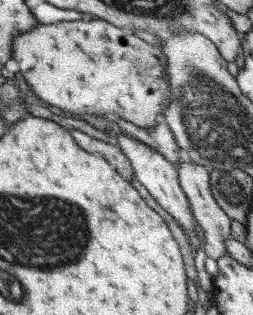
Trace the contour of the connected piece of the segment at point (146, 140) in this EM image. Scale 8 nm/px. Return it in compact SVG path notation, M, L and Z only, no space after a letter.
M163 116L156 118L156 126L152 128L139 128L122 118L108 117L115 121L122 133L143 144L151 150L166 157L173 166L179 161L179 147L173 138L172 132Z

